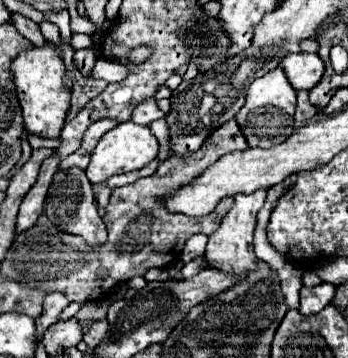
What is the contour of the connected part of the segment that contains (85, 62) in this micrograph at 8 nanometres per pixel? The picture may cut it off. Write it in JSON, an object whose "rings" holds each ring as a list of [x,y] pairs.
{"rings":[[[87,47],[87,49],[77,49],[75,55],[73,55],[73,65],[81,71],[81,75],[89,75],[93,65],[97,61],[97,53],[95,53],[95,47]]]}

